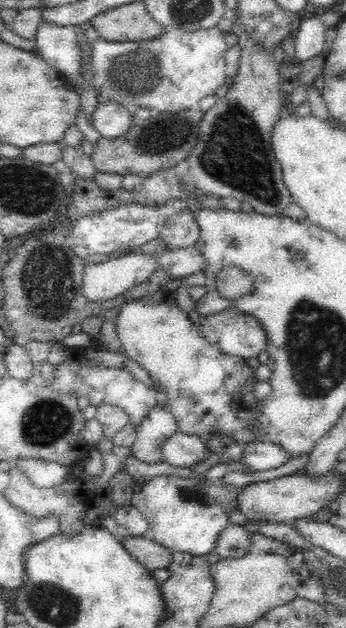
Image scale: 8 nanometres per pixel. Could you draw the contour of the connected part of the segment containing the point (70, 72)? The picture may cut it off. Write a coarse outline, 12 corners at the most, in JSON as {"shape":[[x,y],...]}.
{"shape":[[41,20],[33,40],[40,58],[81,85],[74,26]]}

